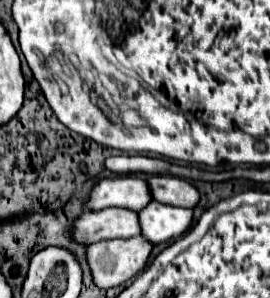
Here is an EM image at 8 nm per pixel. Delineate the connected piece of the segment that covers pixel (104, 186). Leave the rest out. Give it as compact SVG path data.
M110 176L102 178L88 202L88 210L102 210L110 206L118 208L130 208L130 210L142 210L146 204L150 204L150 188L146 188L146 180L136 178L136 176Z

